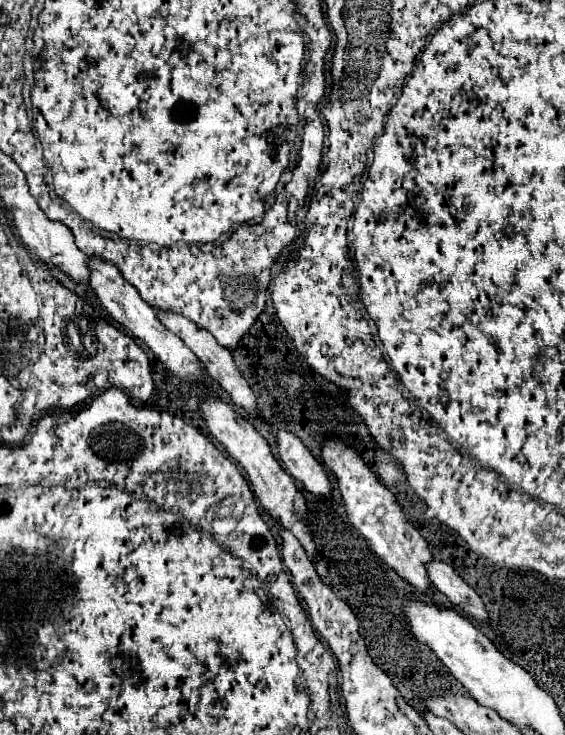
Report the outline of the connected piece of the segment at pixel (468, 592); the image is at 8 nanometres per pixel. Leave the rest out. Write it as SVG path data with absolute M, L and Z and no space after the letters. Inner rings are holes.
M430 559L426 565L426 571L428 571L432 585L438 591L442 591L452 601L454 607L458 607L460 611L468 613L474 619L488 621L488 613L484 609L482 599L450 565L446 565L438 559Z

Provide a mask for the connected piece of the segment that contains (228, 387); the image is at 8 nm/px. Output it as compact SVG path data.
M156 311L156 315L158 315L160 323L162 323L168 331L172 331L174 335L178 335L178 337L186 343L186 347L190 347L190 349L194 351L194 355L202 361L202 365L206 367L206 371L210 373L210 377L212 377L214 381L218 381L220 387L232 397L232 403L240 405L244 411L248 411L248 413L252 413L252 415L258 413L258 411L256 411L256 395L252 393L252 389L250 389L250 385L246 383L246 379L236 371L234 361L232 361L232 355L230 355L230 351L228 351L226 347L220 347L220 345L216 343L216 339L212 339L212 335L208 335L208 331L200 331L200 327L196 327L190 319L184 319L184 315L172 315L170 311Z

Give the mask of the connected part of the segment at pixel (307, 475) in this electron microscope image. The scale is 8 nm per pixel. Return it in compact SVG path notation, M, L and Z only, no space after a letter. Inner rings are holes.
M280 429L276 431L276 445L280 459L284 461L284 469L304 485L316 497L330 497L332 487L328 475L320 461L316 461L310 449L290 431Z

